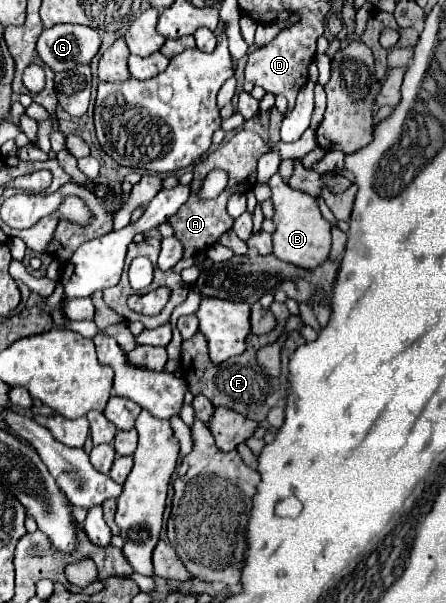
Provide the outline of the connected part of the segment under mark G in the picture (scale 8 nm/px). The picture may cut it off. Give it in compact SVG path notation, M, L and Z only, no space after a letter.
M55 25L45 29L37 41L41 61L55 73L69 71L75 65L91 63L101 47L97 29L83 25Z

